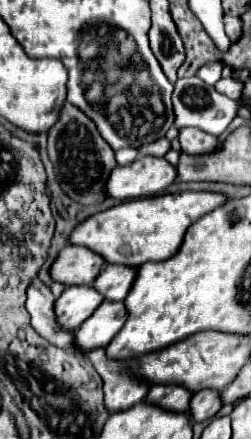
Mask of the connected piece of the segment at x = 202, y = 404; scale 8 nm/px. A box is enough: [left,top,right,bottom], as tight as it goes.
[190,390,222,422]

